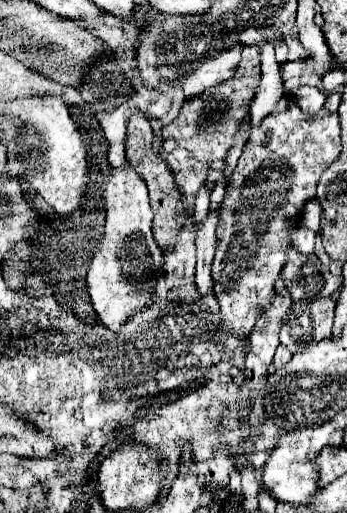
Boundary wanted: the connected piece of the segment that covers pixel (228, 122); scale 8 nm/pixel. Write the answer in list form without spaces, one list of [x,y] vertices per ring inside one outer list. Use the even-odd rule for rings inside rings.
[[[246,46],[234,78],[204,90],[196,98],[186,100],[178,118],[172,124],[166,124],[162,128],[162,138],[164,140],[174,138],[182,148],[192,152],[202,162],[226,160],[228,150],[234,144],[236,132],[240,130],[242,122],[246,122],[250,118],[250,102],[256,96],[256,88],[260,86],[260,76],[262,76],[262,72],[260,72],[260,48],[258,46]]]

